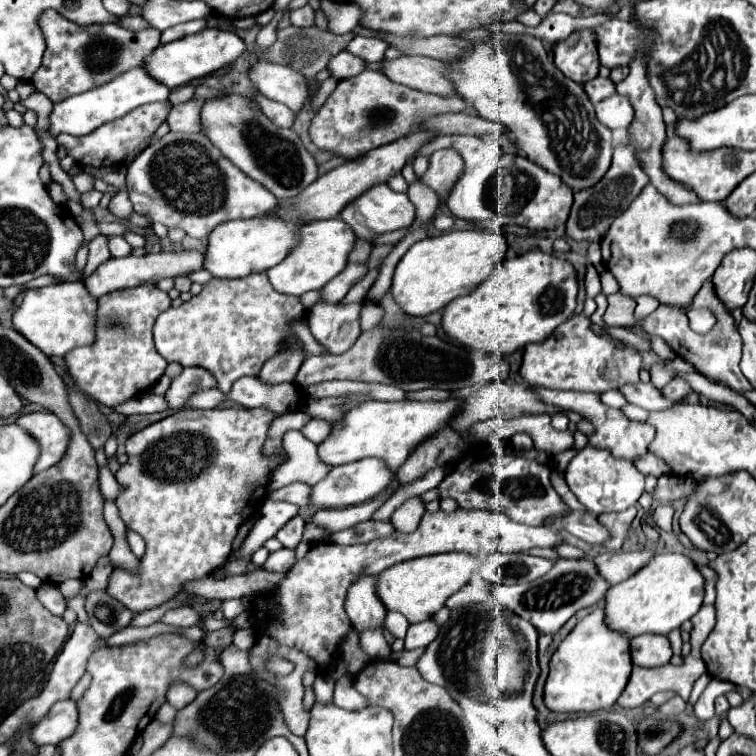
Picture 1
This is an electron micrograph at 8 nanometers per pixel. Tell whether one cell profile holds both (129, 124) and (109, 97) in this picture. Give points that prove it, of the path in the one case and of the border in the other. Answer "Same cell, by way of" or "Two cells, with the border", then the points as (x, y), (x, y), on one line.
Two cells, with the border (56, 136), (60, 133), (86, 136), (104, 123), (112, 122), (127, 115), (136, 107), (169, 100)

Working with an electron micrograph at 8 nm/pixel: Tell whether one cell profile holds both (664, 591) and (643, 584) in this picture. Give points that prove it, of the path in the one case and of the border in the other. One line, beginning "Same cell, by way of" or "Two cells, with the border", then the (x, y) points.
Same cell, by way of (653, 591)

